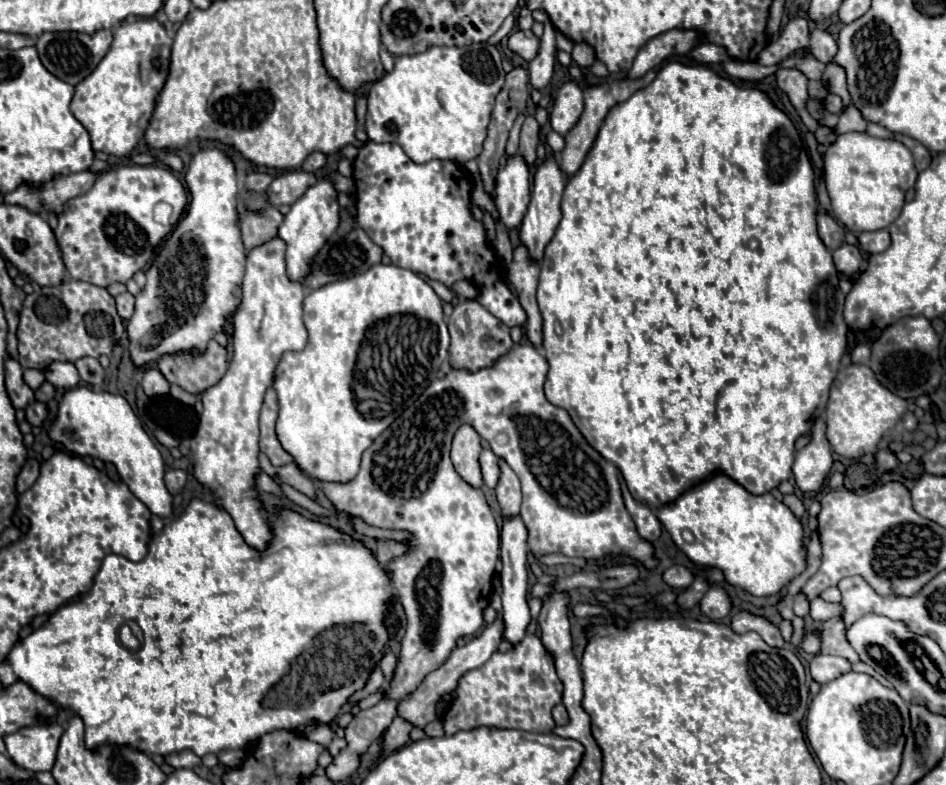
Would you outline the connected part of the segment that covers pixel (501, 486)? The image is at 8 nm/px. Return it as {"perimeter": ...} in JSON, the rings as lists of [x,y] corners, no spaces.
{"perimeter":[[[500,458],[500,480],[496,486],[496,496],[502,506],[504,516],[514,516],[520,512],[520,502],[522,502],[522,492],[520,492],[520,482],[518,476],[512,472],[512,468]]]}

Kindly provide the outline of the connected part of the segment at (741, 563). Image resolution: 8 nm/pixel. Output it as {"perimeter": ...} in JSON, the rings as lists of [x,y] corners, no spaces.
{"perimeter":[[[722,472],[698,482],[674,502],[662,504],[658,518],[676,546],[696,564],[720,568],[726,582],[754,596],[770,596],[788,586],[806,568],[804,534],[800,520],[774,494],[750,494]]]}

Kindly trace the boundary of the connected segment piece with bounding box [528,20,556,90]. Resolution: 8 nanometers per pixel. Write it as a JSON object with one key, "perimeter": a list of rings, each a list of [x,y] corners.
{"perimeter":[[[544,20],[544,36],[540,38],[540,50],[534,60],[528,62],[528,76],[530,84],[540,90],[544,88],[554,72],[554,62],[556,62],[556,34],[554,28],[548,20]]]}

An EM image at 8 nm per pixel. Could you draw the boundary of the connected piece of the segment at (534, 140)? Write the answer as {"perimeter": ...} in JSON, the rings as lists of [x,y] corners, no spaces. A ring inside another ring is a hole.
{"perimeter":[[[530,114],[526,116],[520,132],[520,154],[526,158],[528,164],[534,164],[536,160],[536,144],[538,144],[538,122]]]}

